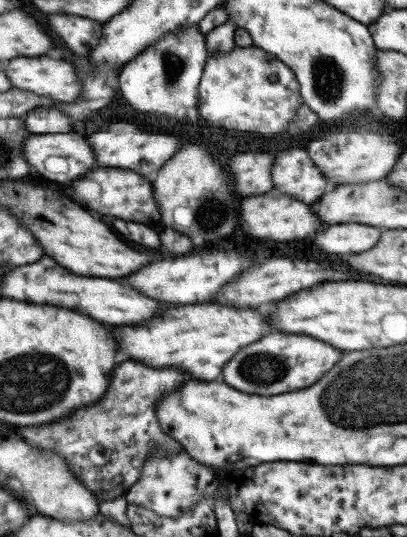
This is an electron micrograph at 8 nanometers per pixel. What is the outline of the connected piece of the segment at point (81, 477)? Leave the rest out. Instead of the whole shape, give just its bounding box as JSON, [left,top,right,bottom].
[17,361,183,504]

